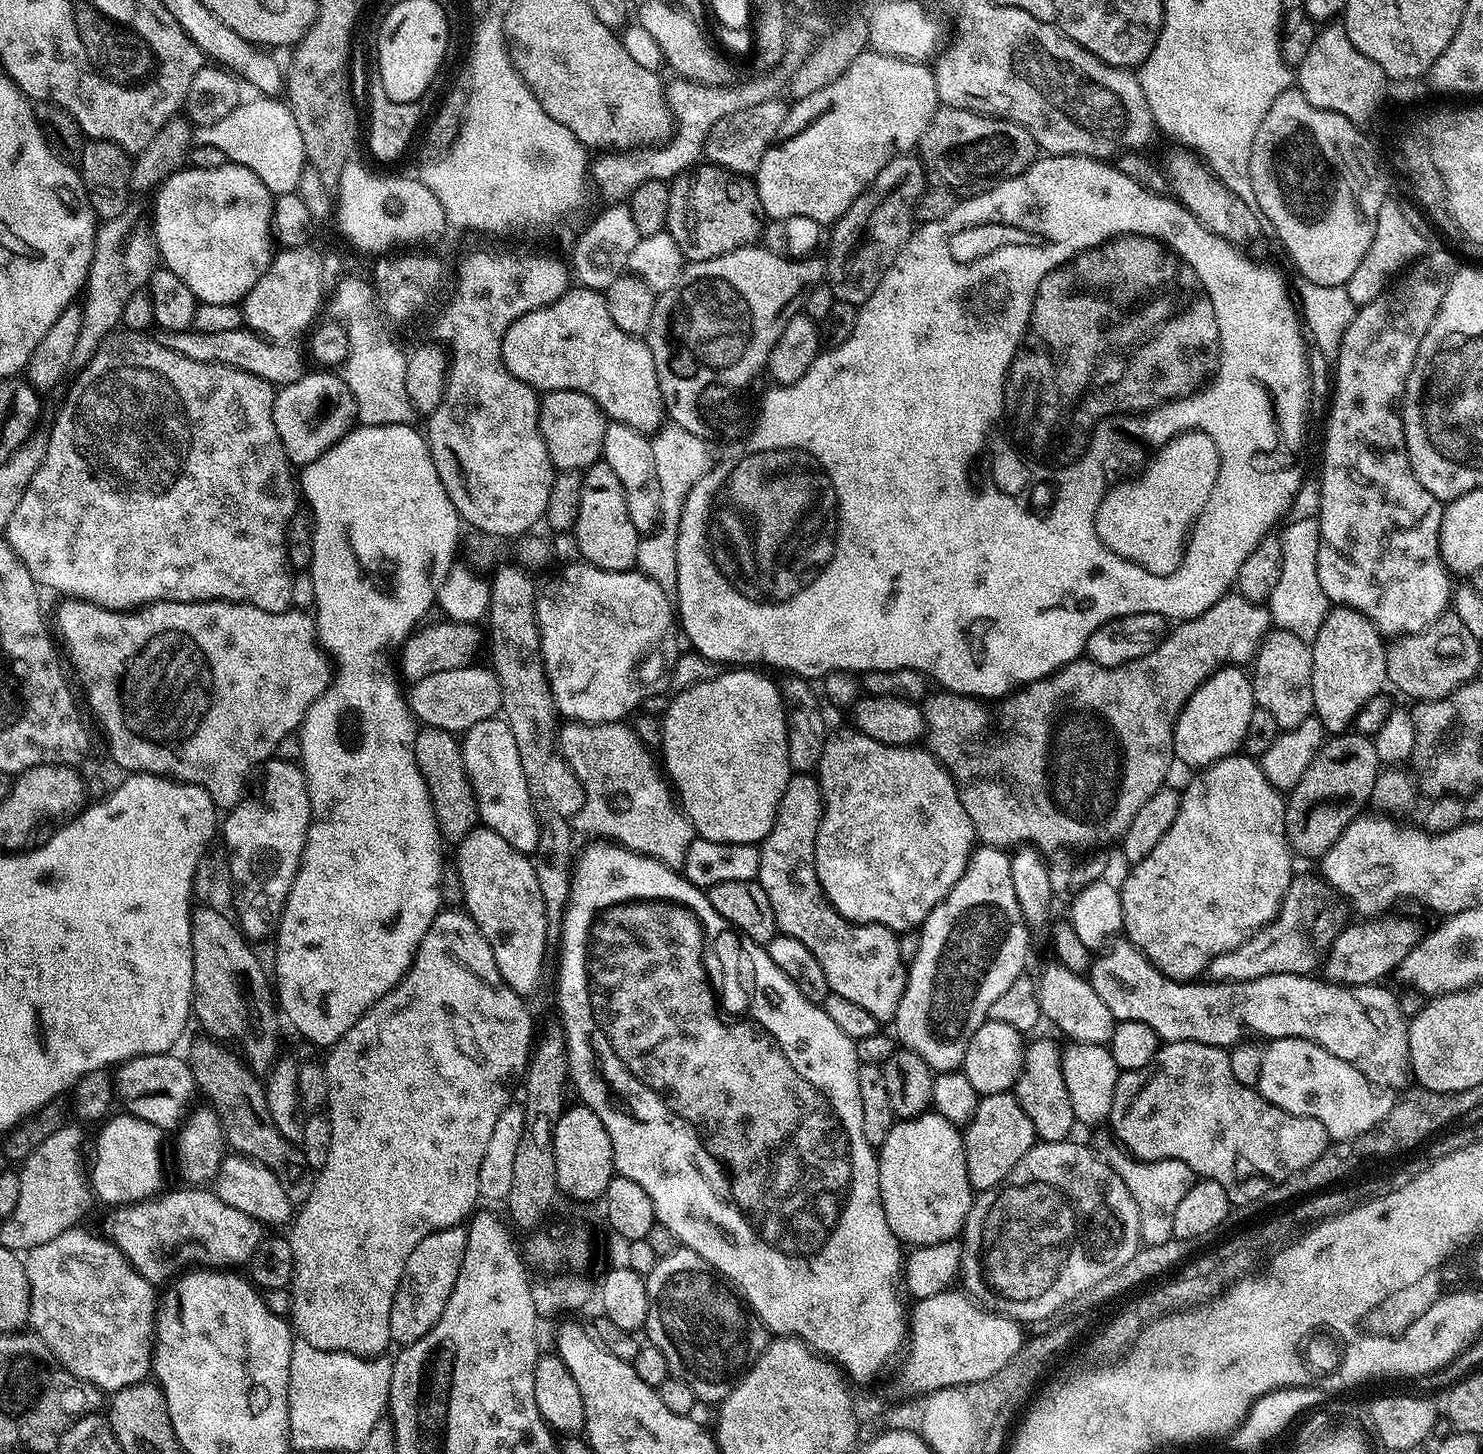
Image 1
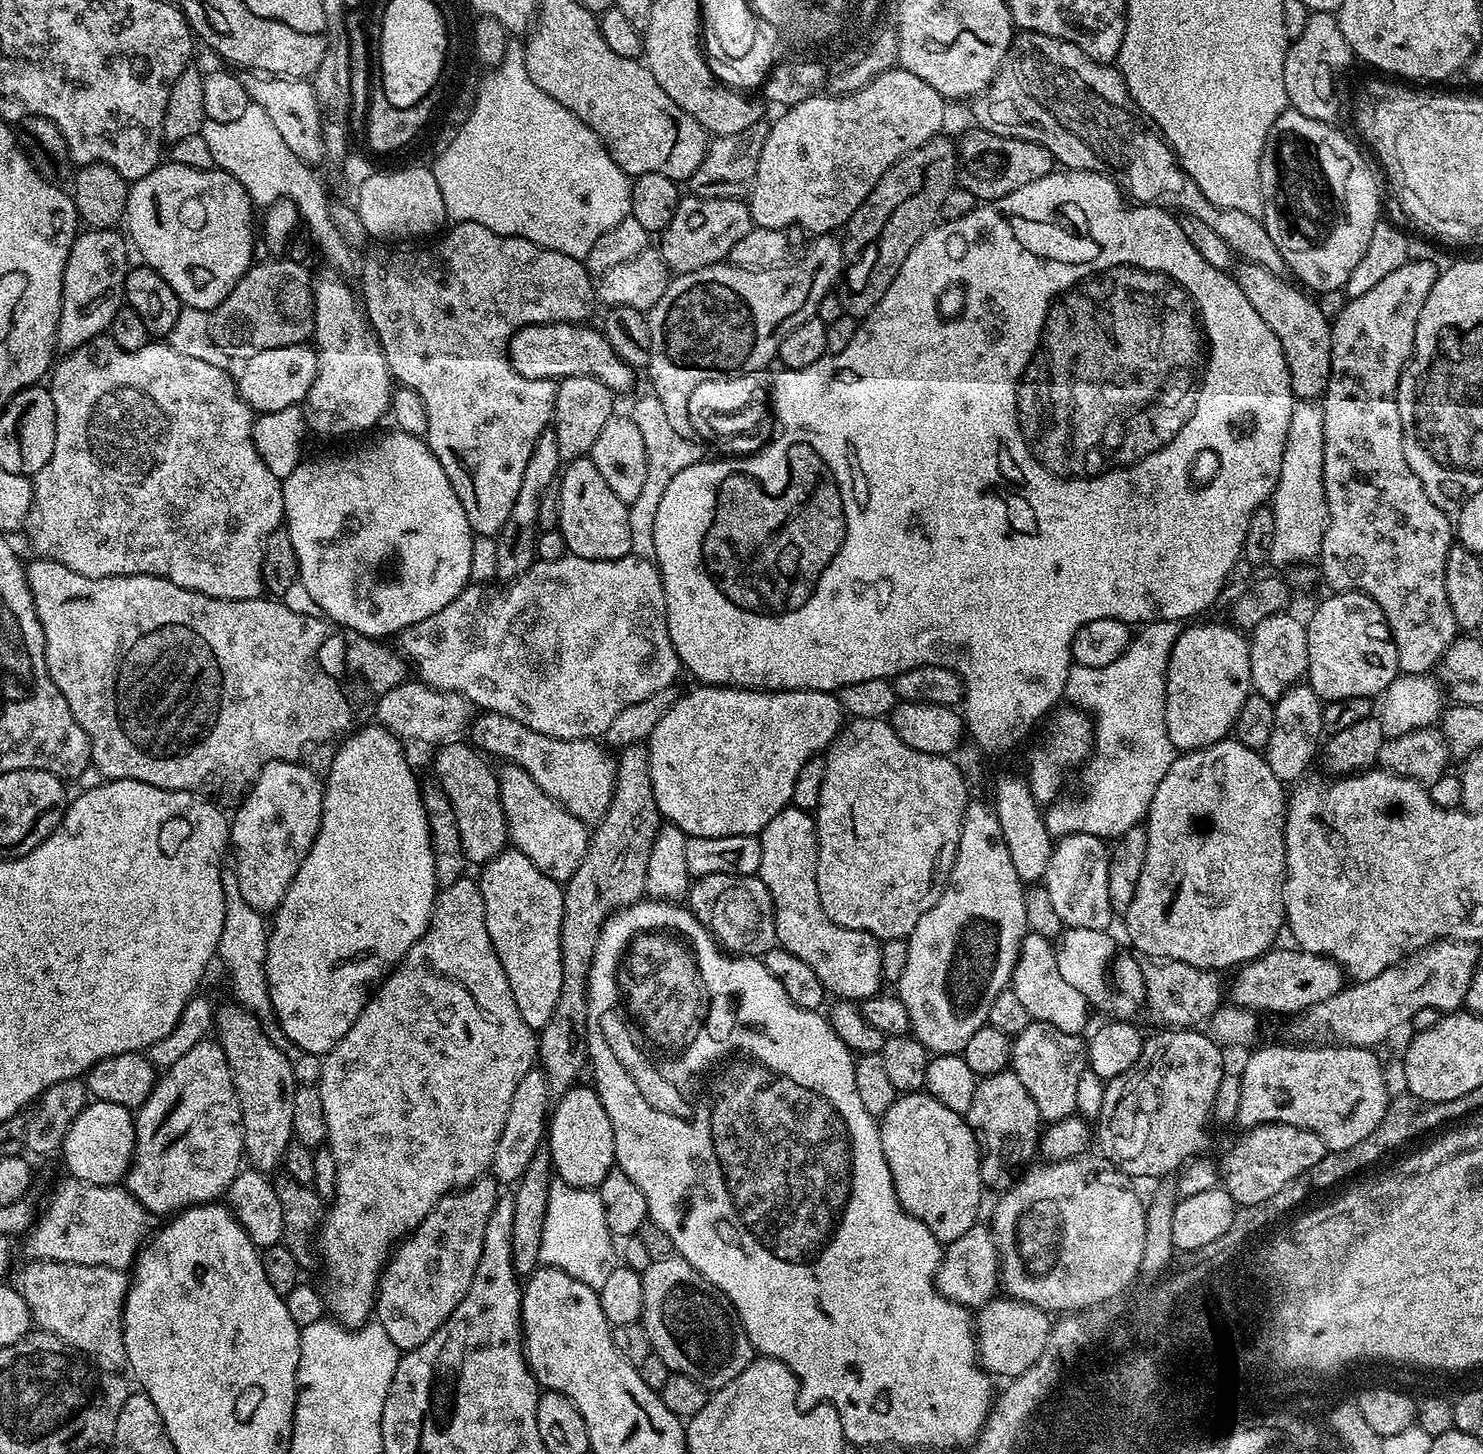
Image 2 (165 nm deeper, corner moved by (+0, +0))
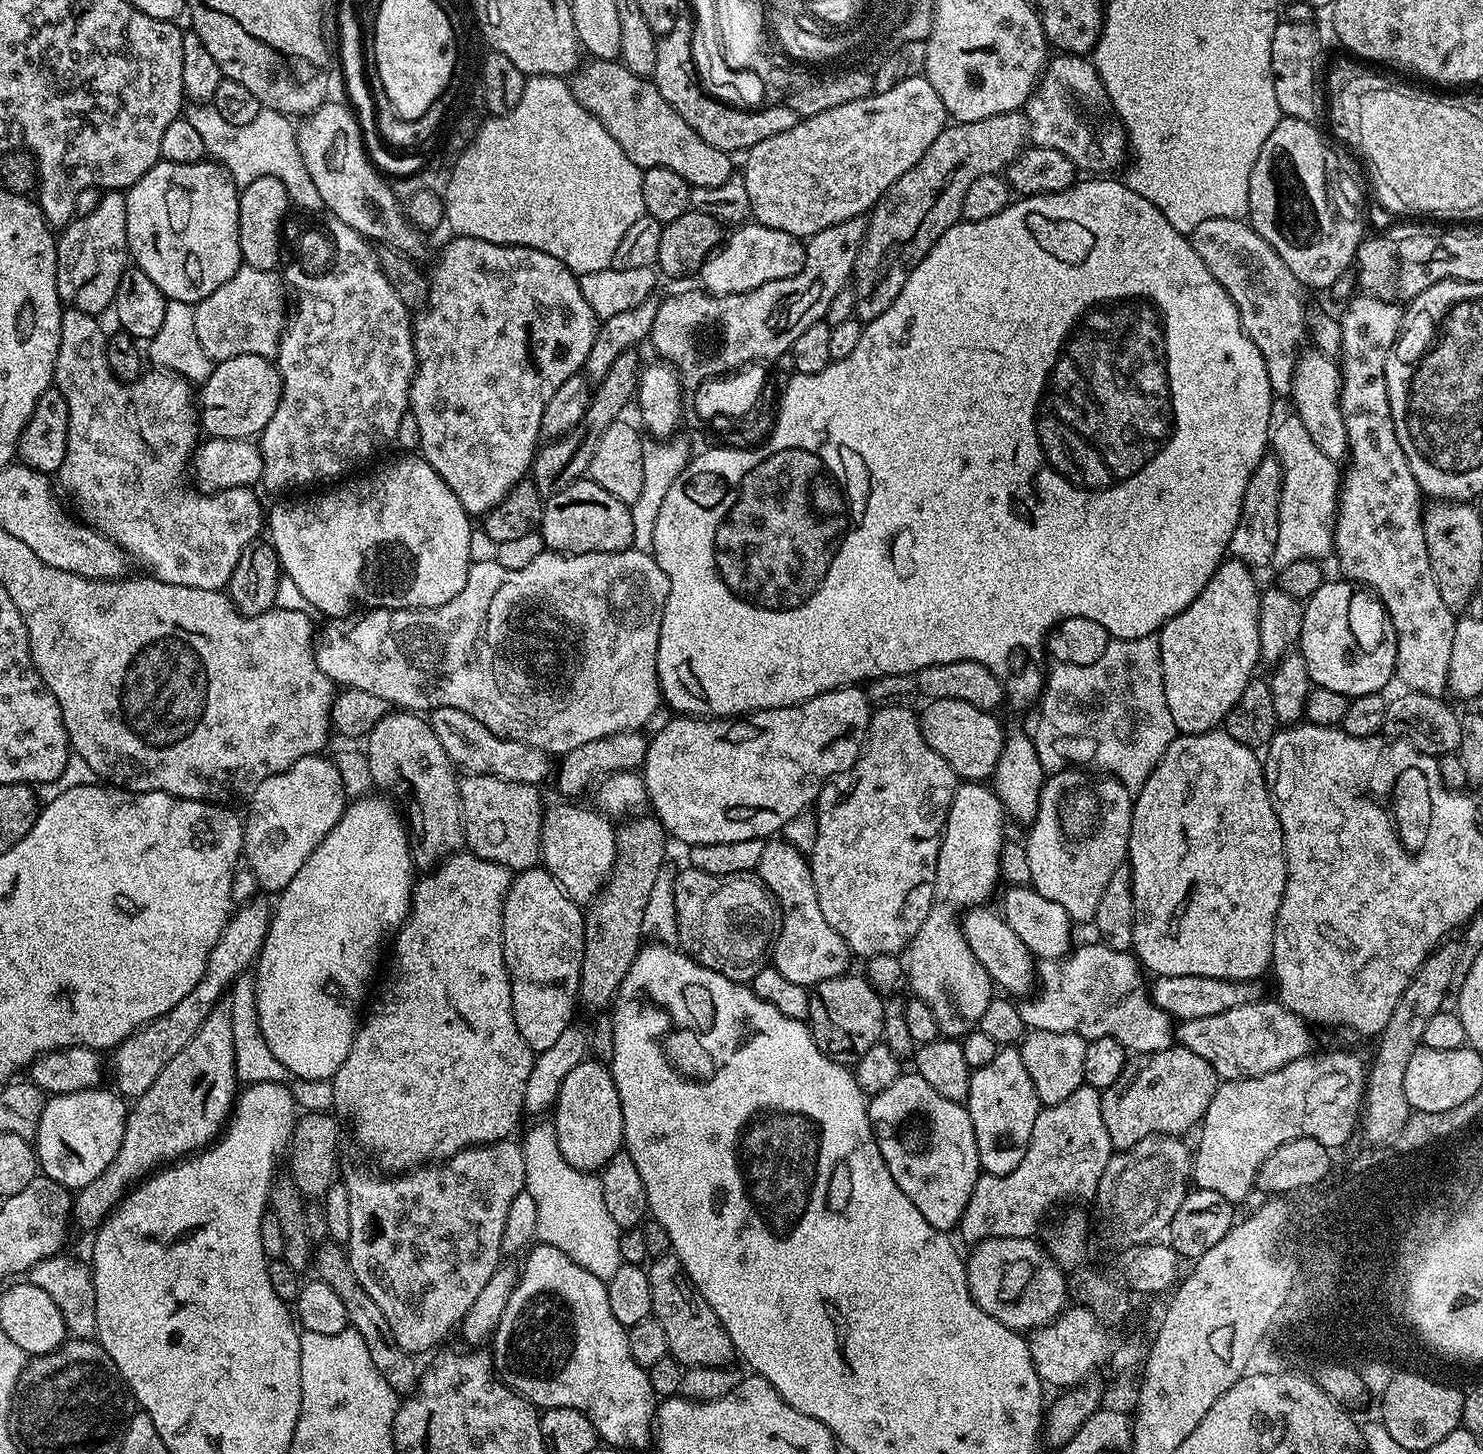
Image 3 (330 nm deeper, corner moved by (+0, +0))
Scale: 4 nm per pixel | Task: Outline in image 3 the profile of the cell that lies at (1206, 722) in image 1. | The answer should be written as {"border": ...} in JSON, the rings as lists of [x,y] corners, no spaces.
{"border":[[[1225,559],[1216,568],[1216,573],[1206,582],[1206,586],[1190,602],[1182,614],[1164,623],[1160,637],[1160,669],[1164,679],[1166,706],[1170,706],[1170,718],[1174,718],[1177,733],[1193,736],[1199,732],[1211,732],[1223,725],[1226,714],[1242,698],[1242,690],[1253,680],[1256,664],[1261,663],[1258,642],[1258,610],[1261,589],[1256,588],[1253,569],[1241,560]]]}

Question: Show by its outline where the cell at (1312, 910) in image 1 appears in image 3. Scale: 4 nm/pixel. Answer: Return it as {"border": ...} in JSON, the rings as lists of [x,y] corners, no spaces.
{"border":[[[1099,942],[1073,947],[1062,960],[1042,960],[1038,964],[1038,987],[1019,1005],[1025,1029],[1073,1032],[1090,1041],[1114,1038],[1129,1053],[1157,1052],[1173,1047],[1174,1020],[1153,1002],[1149,985],[1140,977],[1141,965],[1131,951],[1119,952]]]}

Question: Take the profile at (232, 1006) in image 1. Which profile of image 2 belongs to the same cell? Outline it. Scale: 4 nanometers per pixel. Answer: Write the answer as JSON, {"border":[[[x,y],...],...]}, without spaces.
{"border":[[[229,1002],[215,1009],[214,1032],[218,1043],[228,1059],[232,1071],[232,1081],[238,1094],[242,1126],[244,1127],[244,1155],[247,1163],[255,1171],[272,1174],[276,1167],[285,1163],[289,1144],[293,1143],[292,1123],[294,1122],[294,1094],[298,1087],[298,1073],[293,1068],[293,1061],[279,1048],[277,1041],[269,1038],[265,1025],[257,1015],[236,1002]]]}

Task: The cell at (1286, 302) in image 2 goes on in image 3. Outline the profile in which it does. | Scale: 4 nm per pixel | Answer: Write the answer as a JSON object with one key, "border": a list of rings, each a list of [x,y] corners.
{"border":[[[1317,350],[1305,351],[1296,362],[1296,373],[1292,379],[1291,400],[1296,402],[1295,415],[1302,418],[1310,438],[1326,458],[1340,462],[1348,455],[1346,422],[1342,418],[1340,405],[1340,365],[1333,357]]]}

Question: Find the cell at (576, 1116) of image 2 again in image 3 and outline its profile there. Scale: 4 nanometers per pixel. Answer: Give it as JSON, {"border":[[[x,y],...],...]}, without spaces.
{"border":[[[585,1058],[570,1074],[566,1074],[566,1082],[562,1082],[562,1090],[556,1095],[554,1105],[554,1123],[556,1125],[556,1137],[558,1138],[558,1150],[562,1150],[562,1158],[570,1162],[579,1172],[599,1173],[601,1168],[614,1158],[622,1150],[624,1143],[624,1123],[622,1122],[622,1106],[618,1098],[618,1090],[614,1086],[609,1065],[599,1064],[593,1058]]]}

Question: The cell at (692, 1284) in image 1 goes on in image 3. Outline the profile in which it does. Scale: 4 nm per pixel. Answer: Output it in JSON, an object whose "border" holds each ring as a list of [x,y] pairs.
{"border":[[[667,1254],[653,1259],[646,1268],[652,1295],[652,1315],[662,1322],[666,1330],[668,1351],[674,1359],[688,1368],[726,1368],[733,1363],[736,1347],[730,1342],[730,1334],[722,1326],[718,1314],[697,1292],[692,1281],[684,1272],[675,1254]]]}

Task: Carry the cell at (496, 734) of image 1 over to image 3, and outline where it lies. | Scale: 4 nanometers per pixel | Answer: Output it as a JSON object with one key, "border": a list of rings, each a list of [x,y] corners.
{"border":[[[576,802],[562,803],[566,804],[556,804],[553,808],[551,805],[545,811],[540,831],[540,859],[575,904],[588,906],[599,896],[612,874],[617,829],[609,817],[591,807],[579,808]]]}

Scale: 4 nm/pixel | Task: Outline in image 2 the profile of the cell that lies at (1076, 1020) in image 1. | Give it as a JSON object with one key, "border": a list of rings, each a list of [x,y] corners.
{"border":[[[1030,932],[1024,937],[1020,947],[1018,962],[1012,971],[1011,988],[1025,1005],[1033,1020],[1044,1021],[1066,1033],[1083,1033],[1088,1022],[1090,1005],[1080,991],[1066,982],[1058,971],[1057,958],[1053,943],[1038,933]]]}

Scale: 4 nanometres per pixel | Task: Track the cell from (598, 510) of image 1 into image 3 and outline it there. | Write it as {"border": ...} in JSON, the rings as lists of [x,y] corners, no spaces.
{"border":[[[590,478],[578,479],[545,499],[538,531],[545,549],[574,556],[587,552],[625,552],[632,547],[634,538],[629,505],[602,490]]]}

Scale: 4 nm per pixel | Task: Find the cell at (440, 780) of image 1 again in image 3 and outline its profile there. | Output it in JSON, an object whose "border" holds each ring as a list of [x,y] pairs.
{"border":[[[465,775],[460,780],[460,801],[464,815],[464,843],[467,851],[474,853],[478,858],[498,862],[513,873],[537,867],[541,863],[540,831],[546,811],[546,804],[540,801],[540,791],[541,789],[535,784],[510,782],[497,776]]]}

